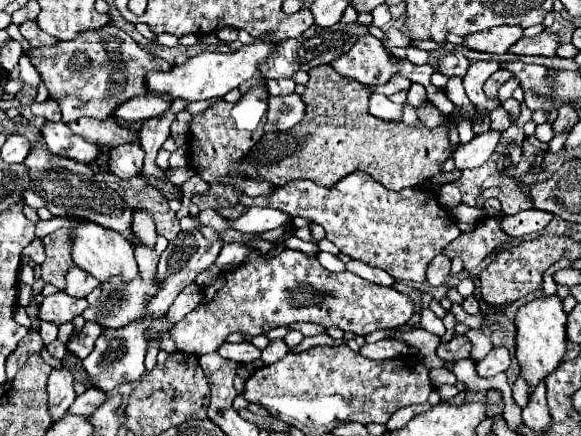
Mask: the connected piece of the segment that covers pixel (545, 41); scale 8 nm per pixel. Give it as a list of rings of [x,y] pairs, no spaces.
[[[546,29],[544,33],[540,33],[536,37],[522,37],[522,41],[512,45],[508,51],[518,53],[518,55],[548,55],[548,57],[554,57],[556,49],[560,45],[562,45],[560,35]]]

